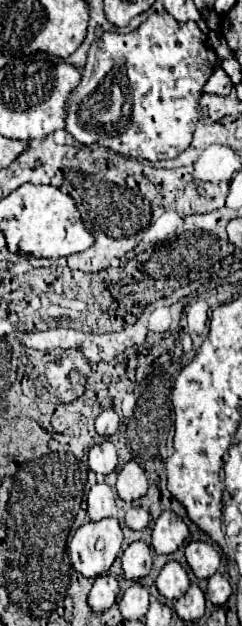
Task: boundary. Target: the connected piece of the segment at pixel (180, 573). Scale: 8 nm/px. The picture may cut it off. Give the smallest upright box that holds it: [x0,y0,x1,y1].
[156,560,190,600]

